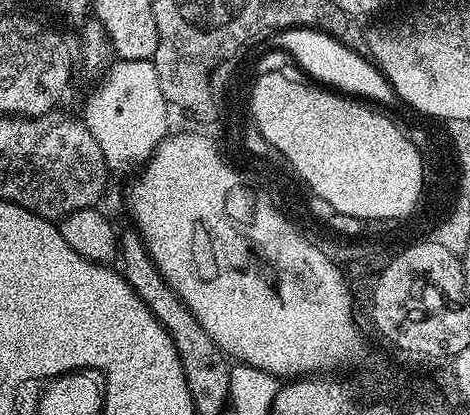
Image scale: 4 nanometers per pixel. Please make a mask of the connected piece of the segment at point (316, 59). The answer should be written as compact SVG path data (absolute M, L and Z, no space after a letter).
M305 27L289 29L289 33L281 37L281 44L287 46L287 49L291 50L313 72L317 81L322 85L374 103L394 101L394 88L385 78L385 74L368 57L363 54L361 56L342 42L344 42L342 39L336 38L334 35Z

